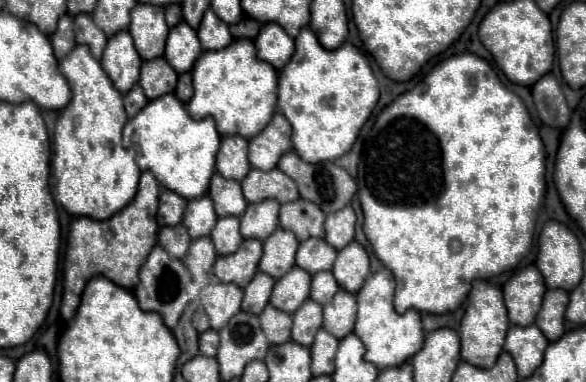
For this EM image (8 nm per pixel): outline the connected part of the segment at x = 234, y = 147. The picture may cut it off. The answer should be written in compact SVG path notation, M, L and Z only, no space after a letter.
M225 136L217 152L217 172L231 180L243 180L251 170L247 160L247 140L243 136Z

